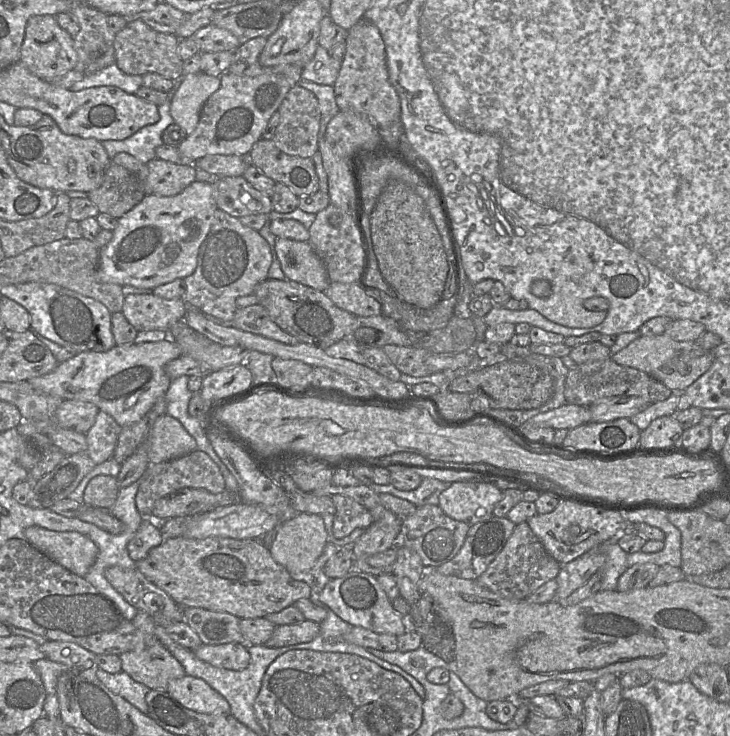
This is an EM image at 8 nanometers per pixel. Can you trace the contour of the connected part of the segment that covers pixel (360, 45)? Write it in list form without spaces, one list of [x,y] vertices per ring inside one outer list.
[[[362,19],[348,30],[345,47],[341,68],[333,85],[339,109],[364,114],[375,127],[388,127],[401,120],[400,100],[389,81],[385,44],[378,28]]]

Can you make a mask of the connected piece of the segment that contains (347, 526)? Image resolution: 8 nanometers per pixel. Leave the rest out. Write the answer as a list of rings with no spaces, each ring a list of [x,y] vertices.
[[[333,495],[332,501],[336,508],[333,522],[335,538],[344,538],[357,528],[366,530],[373,524],[370,512],[353,499],[342,495]]]

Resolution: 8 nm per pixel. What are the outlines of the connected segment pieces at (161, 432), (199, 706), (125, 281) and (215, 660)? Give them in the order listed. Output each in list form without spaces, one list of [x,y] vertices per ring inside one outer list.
[[[168,414],[157,418],[144,442],[150,464],[169,461],[197,449],[195,439]]]
[[[189,675],[172,679],[167,692],[184,707],[203,714],[229,714],[226,699],[203,679]]]
[[[194,181],[174,196],[148,194],[118,219],[112,239],[99,251],[97,280],[153,290],[191,275],[217,210],[213,183]]]
[[[227,643],[220,645],[201,644],[193,650],[195,656],[215,667],[239,671],[246,668],[250,655],[246,644]]]

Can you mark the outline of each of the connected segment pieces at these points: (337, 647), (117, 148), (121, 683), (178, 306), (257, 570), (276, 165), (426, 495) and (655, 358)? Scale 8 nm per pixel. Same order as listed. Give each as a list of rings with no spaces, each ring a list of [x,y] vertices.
[[[329,607],[324,608],[327,616],[319,624],[320,632],[312,642],[314,649],[320,650],[320,652],[354,654],[370,660],[381,668],[393,671],[404,677],[422,699],[425,697],[425,689],[422,684],[399,666],[377,658],[365,648],[344,641],[344,634],[347,634],[353,626],[340,619]]]
[[[180,80],[174,81],[173,88],[167,93],[166,101],[158,106],[160,115],[158,122],[142,127],[124,140],[106,140],[101,142],[111,159],[121,152],[132,155],[144,164],[156,158],[156,148],[164,144],[162,140],[163,131],[174,123],[170,114],[170,106],[179,86]]]
[[[98,668],[96,675],[114,694],[127,700],[143,714],[148,714],[148,706],[145,700],[145,696],[149,690],[147,686],[136,682],[124,671],[111,674]]]
[[[147,294],[125,296],[122,313],[137,331],[165,330],[179,320],[187,311],[184,298],[165,299]]]
[[[228,537],[166,538],[160,545],[150,549],[144,559],[137,561],[136,567],[180,607],[198,607],[227,612],[239,619],[265,617],[268,614],[280,612],[299,599],[309,599],[312,595],[311,587],[303,581],[294,580],[290,573],[273,559],[269,548],[261,540]]]
[[[259,139],[248,154],[251,164],[275,183],[283,183],[298,197],[319,191],[319,181],[312,158],[290,156],[271,140]]]
[[[423,478],[421,484],[414,490],[402,491],[393,485],[378,485],[372,483],[369,488],[377,494],[386,493],[409,501],[416,507],[427,504],[438,505],[439,495],[448,488],[449,484],[434,478]]]
[[[665,334],[642,336],[613,354],[611,359],[623,366],[640,370],[663,383],[673,393],[683,393],[692,383],[708,371],[713,363],[713,351],[708,351],[694,342],[678,342]]]

